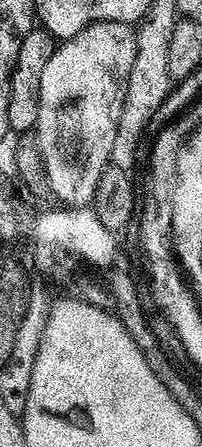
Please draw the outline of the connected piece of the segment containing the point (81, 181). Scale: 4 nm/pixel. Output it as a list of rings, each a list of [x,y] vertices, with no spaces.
[[[92,22],[74,38],[64,39],[43,68],[35,137],[47,168],[49,193],[66,207],[88,207],[100,174],[110,165],[115,132],[109,118],[121,107],[105,106],[105,102],[109,102],[109,94],[123,94],[125,79],[135,64],[135,54],[129,50],[137,50],[137,36],[130,23]]]

